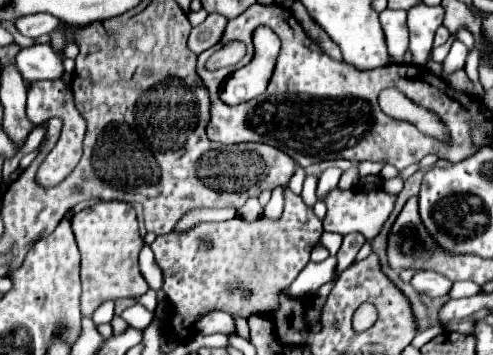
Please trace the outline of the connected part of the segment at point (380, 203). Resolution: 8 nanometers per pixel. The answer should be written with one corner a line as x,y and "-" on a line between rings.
354,186
350,190
334,188
324,196
324,204
328,208
326,218
322,220
324,230
326,232
338,232
338,234
360,232
362,236
366,236
366,240
372,240
374,236
378,236
378,232
382,230
390,212
394,210
394,202
396,202
396,196
384,192
380,186
376,186
374,190
364,190
362,186

